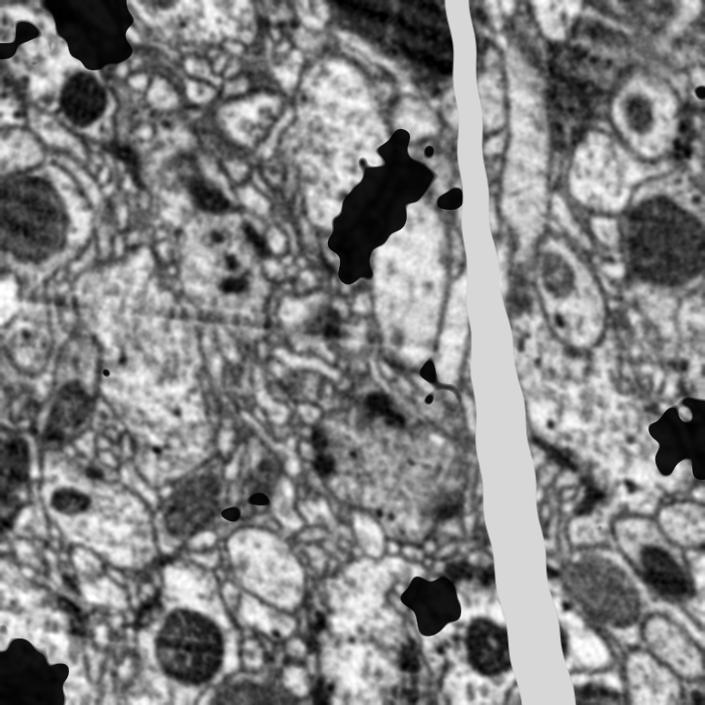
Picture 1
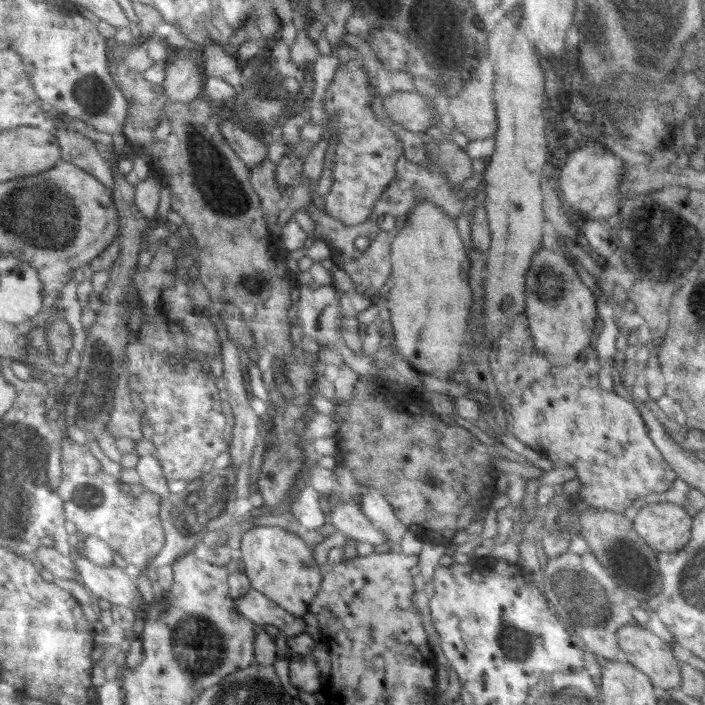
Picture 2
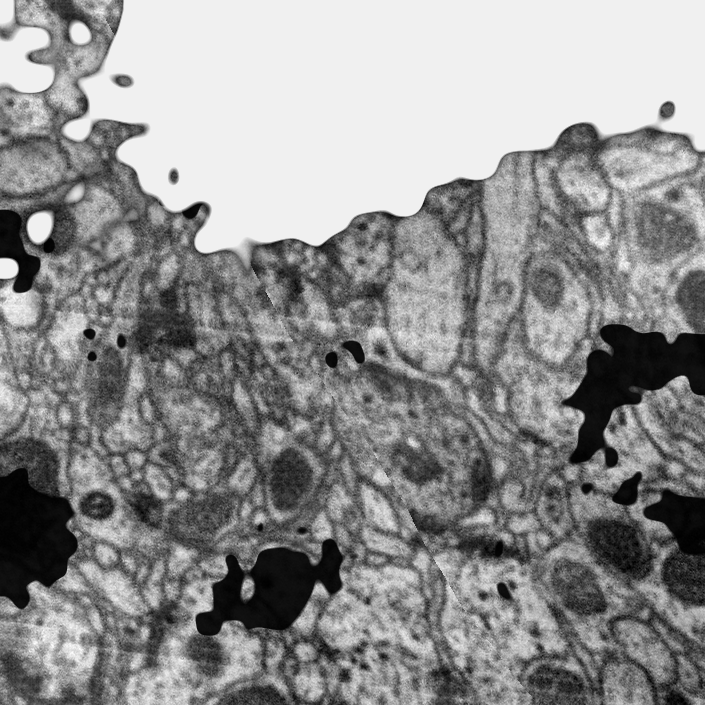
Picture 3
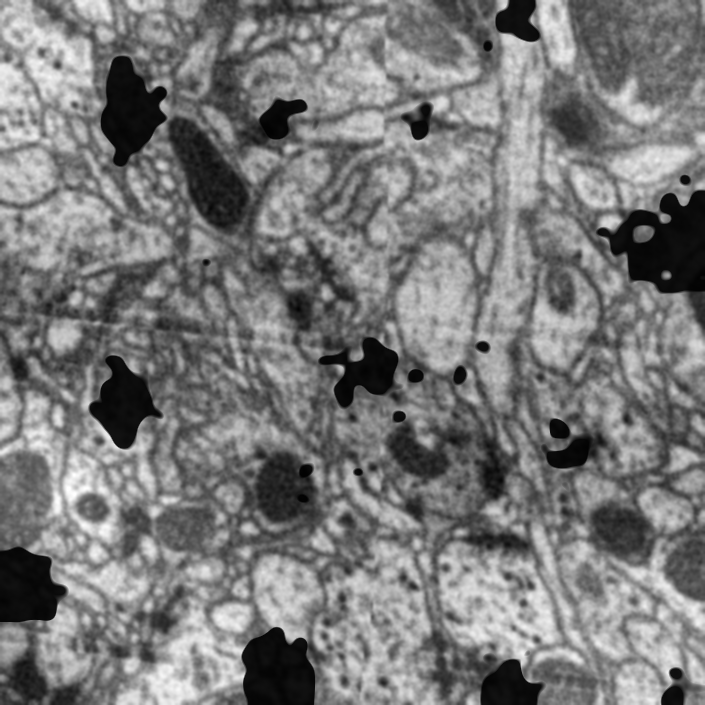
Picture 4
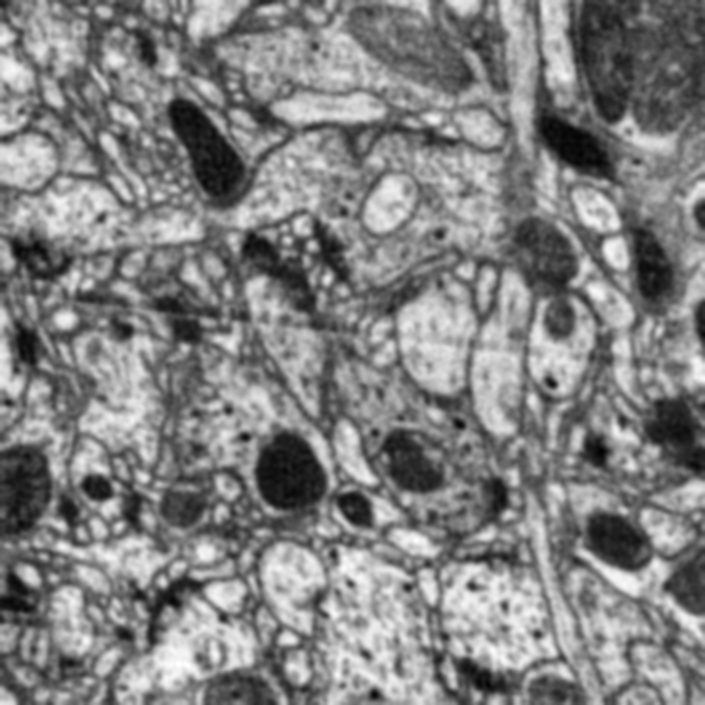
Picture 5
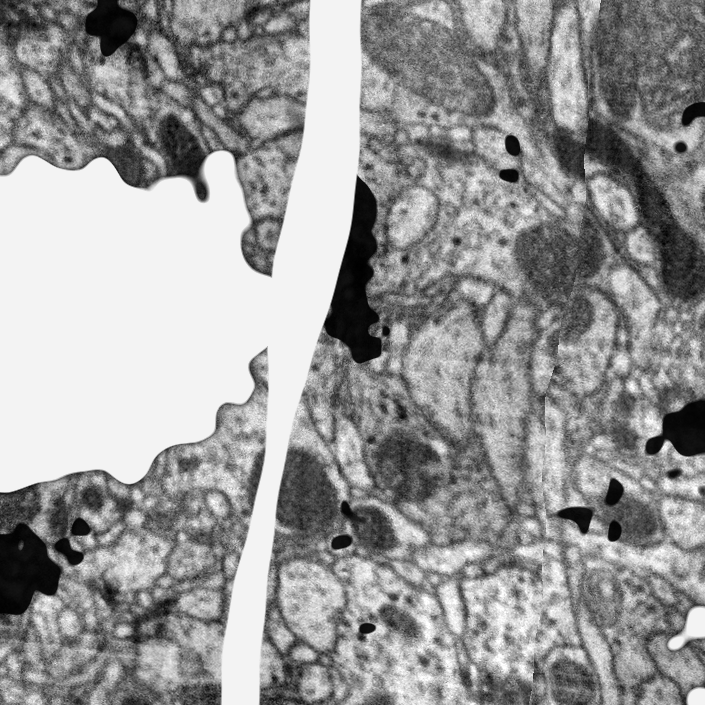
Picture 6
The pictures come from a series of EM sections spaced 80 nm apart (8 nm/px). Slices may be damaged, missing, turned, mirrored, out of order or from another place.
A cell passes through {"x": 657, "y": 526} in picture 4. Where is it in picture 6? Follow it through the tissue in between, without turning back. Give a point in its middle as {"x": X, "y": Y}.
{"x": 687, "y": 521}

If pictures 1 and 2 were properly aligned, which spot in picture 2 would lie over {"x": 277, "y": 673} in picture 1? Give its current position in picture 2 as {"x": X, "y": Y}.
{"x": 286, "y": 672}

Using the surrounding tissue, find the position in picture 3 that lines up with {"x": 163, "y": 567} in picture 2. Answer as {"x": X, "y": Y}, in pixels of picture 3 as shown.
{"x": 170, "y": 579}

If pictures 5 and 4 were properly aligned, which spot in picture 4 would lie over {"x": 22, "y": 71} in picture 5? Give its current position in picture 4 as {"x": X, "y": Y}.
{"x": 21, "y": 88}

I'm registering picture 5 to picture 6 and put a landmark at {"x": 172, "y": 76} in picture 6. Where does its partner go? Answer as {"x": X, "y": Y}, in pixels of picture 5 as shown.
{"x": 185, "y": 63}

